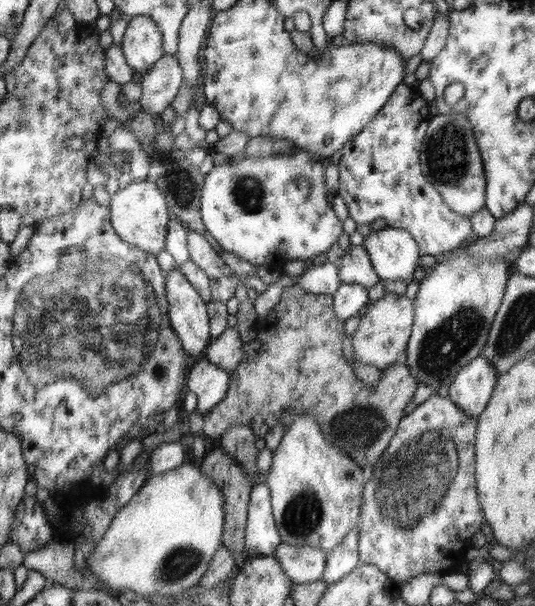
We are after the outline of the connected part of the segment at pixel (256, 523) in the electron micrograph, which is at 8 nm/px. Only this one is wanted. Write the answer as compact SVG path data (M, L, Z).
M264 483L255 484L252 488L245 540L249 557L272 556L276 546L282 542L273 518L270 488Z

